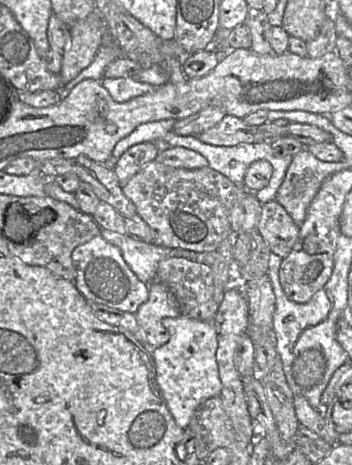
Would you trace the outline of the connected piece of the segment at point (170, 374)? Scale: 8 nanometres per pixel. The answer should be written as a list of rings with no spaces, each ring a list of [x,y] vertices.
[[[185,316],[166,317],[161,324],[168,331],[170,338],[166,344],[151,352],[156,383],[175,423],[185,429],[198,406],[221,393],[222,384],[216,362],[217,335],[212,322]]]

